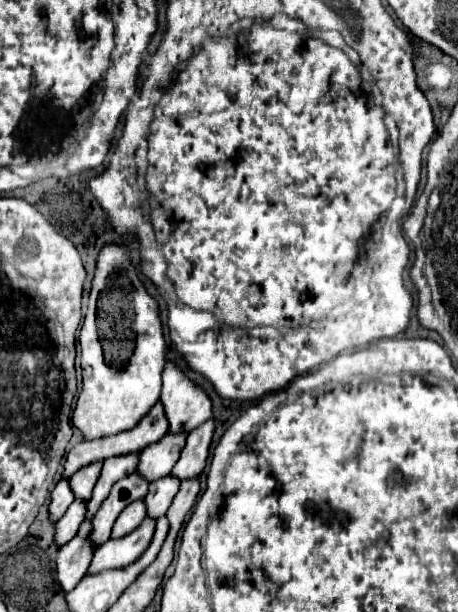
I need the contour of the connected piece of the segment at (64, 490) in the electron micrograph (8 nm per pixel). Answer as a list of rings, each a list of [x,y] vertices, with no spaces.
[[[60,480],[56,484],[56,488],[52,490],[52,502],[48,506],[50,510],[50,518],[56,522],[62,518],[62,514],[68,510],[68,506],[74,500],[74,492],[70,492],[70,482],[68,480]]]

